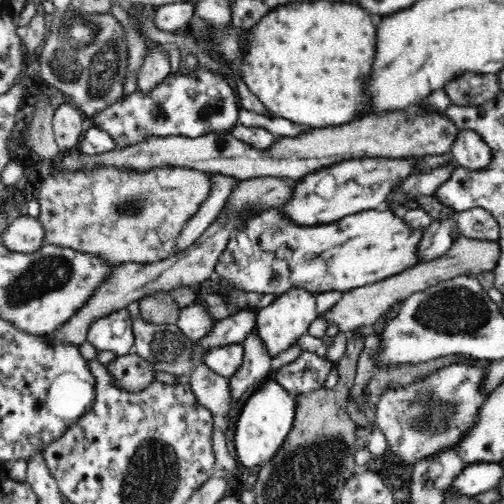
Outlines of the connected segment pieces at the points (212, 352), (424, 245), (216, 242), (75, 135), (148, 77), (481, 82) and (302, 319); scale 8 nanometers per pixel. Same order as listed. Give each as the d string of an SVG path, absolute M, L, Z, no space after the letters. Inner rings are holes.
M238 342L210 349L203 356L203 362L216 372L216 374L230 378L241 369L244 353L245 350L242 342Z
M448 207L448 212L441 218L433 219L424 231L418 244L419 262L428 262L440 258L452 247L454 238L458 236L458 210Z
M276 177L238 181L233 186L230 196L226 198L228 208L216 216L214 222L202 232L192 246L186 248L184 252L178 252L152 264L144 265L134 262L118 264L105 278L104 284L92 294L86 305L70 317L68 322L54 330L51 335L52 342L80 347L83 342L87 341L87 332L96 319L115 310L127 308L130 302L139 301L142 297L147 297L154 292L168 291L172 286L199 287L213 274L214 266L230 242L231 232L246 226L248 220L252 220L262 211L280 207L284 202L288 202L294 184L296 181L292 179Z
M73 103L55 106L52 128L56 144L62 152L80 145L80 136L87 126L86 117Z
M148 40L148 45L152 45L152 53L150 53L144 64L137 72L136 90L150 91L157 83L170 74L170 59L168 58L167 49L152 40Z
M465 73L445 85L444 97L454 106L481 106L489 104L500 91L498 75Z
M290 289L284 294L276 295L270 304L260 308L256 313L257 333L270 356L276 356L278 352L284 352L290 346L294 346L302 334L307 333L310 322L316 320L319 314L315 293L304 289Z

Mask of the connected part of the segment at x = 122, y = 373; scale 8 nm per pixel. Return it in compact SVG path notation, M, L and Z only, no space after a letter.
M130 352L117 356L112 362L105 364L112 373L112 378L126 391L141 391L156 380L158 370L146 358Z

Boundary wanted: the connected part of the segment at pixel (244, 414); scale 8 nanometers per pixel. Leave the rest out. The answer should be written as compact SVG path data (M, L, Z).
M271 377L259 383L258 388L244 402L234 430L235 461L245 469L257 470L270 462L290 434L295 419L296 396Z

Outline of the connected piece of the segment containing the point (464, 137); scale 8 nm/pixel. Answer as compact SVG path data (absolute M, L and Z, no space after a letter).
M472 129L459 130L450 154L458 166L468 170L479 171L491 163L490 145Z

